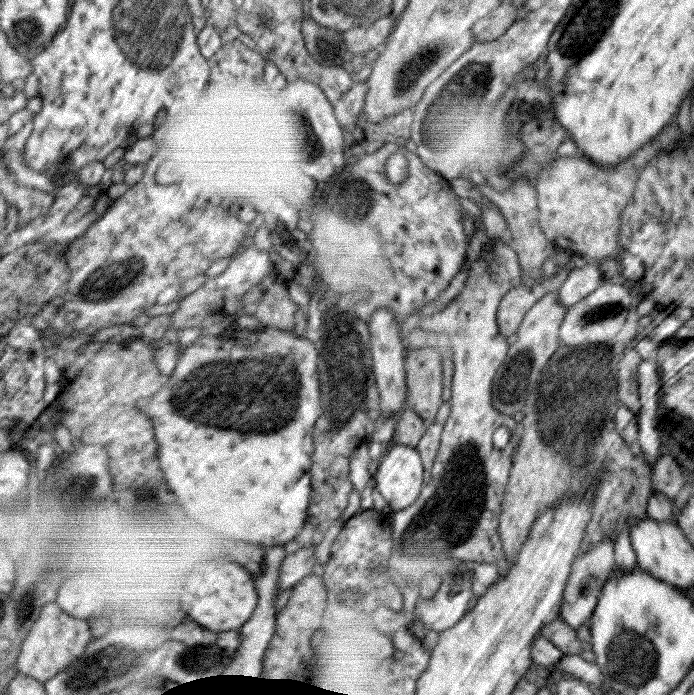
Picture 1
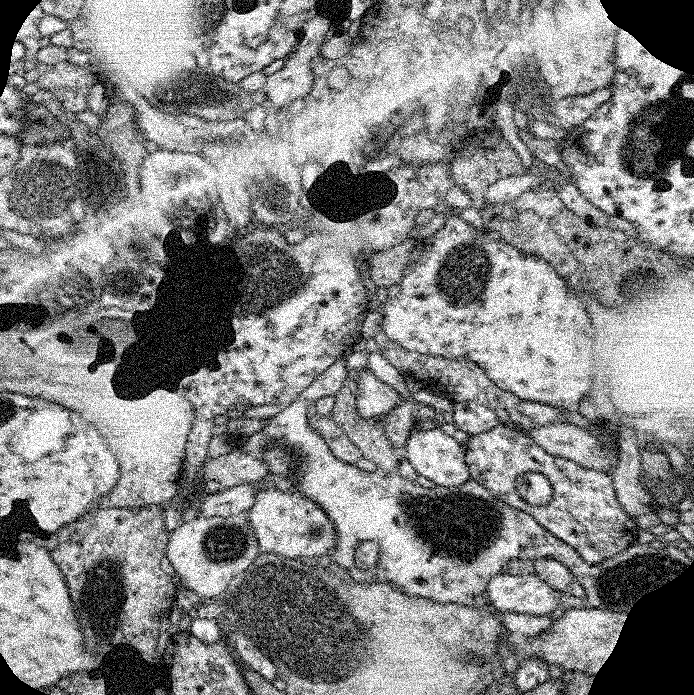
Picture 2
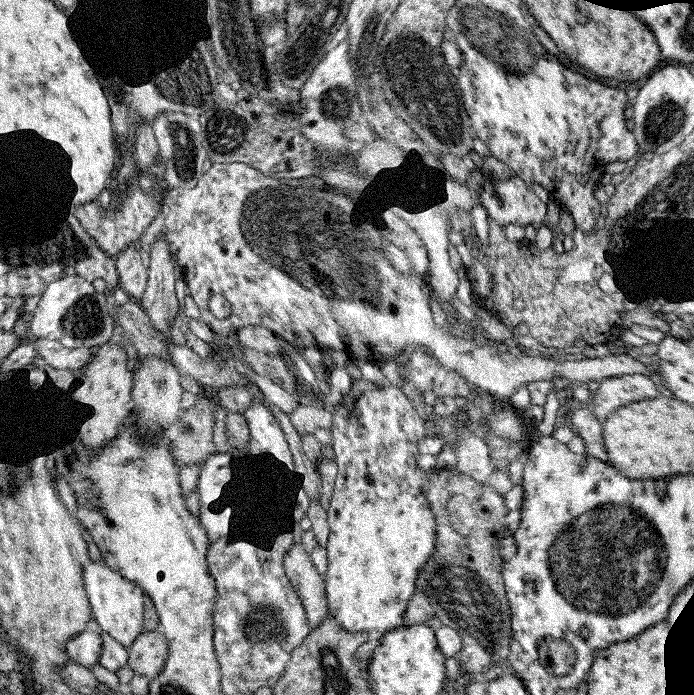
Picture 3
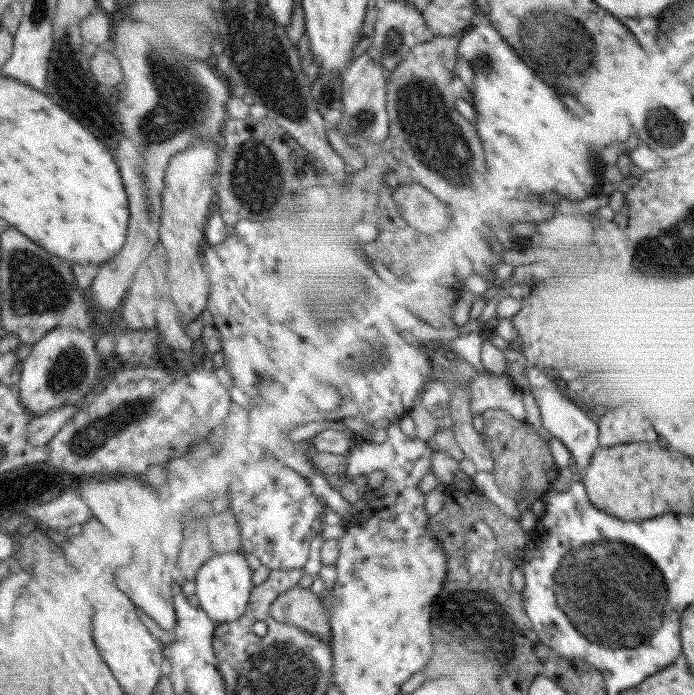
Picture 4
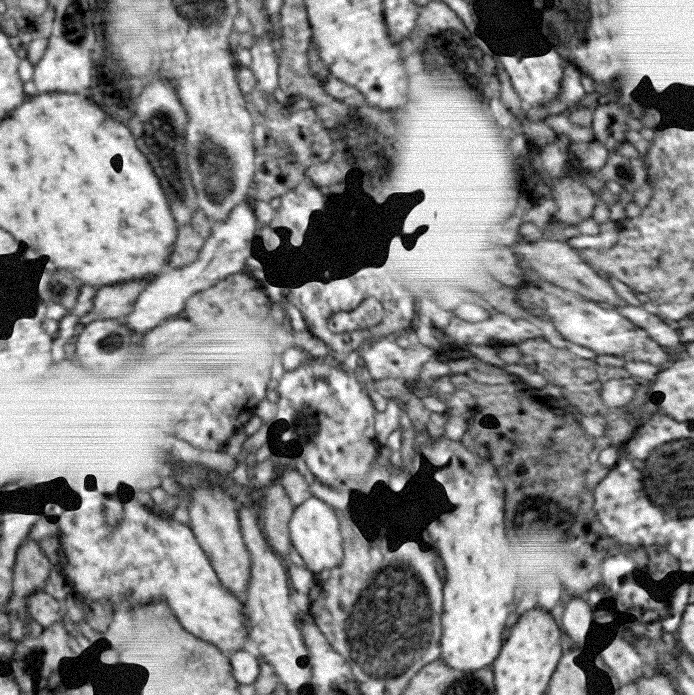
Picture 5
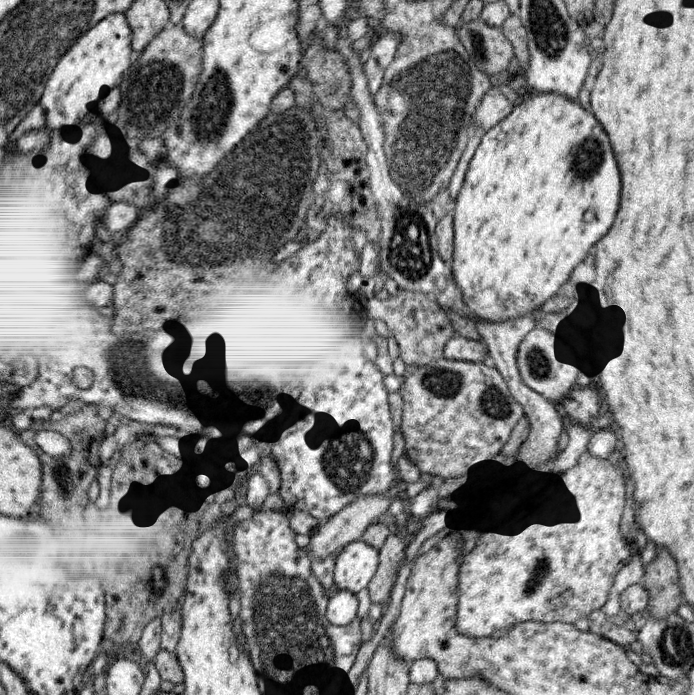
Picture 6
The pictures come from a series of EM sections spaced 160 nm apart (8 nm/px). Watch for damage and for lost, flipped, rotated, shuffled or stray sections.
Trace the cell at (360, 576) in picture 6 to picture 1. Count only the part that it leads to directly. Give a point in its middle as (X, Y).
(400, 478)

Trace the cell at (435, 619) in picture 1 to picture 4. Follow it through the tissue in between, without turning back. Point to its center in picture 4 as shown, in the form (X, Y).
(132, 654)

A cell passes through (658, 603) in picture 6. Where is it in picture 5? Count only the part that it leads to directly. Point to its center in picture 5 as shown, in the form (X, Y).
(32, 569)

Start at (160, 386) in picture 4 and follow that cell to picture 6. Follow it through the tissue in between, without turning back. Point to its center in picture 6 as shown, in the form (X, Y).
(456, 416)

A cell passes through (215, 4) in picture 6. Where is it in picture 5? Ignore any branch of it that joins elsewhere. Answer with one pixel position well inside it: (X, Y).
(401, 15)

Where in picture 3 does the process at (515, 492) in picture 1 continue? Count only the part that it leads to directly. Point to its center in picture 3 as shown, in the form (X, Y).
(20, 548)

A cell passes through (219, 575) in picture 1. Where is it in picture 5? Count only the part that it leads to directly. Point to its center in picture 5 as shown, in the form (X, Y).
(525, 665)

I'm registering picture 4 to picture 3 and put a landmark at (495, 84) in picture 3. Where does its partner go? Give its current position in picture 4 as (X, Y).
(507, 124)

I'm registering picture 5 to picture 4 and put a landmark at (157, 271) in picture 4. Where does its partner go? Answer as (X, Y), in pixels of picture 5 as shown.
(196, 248)

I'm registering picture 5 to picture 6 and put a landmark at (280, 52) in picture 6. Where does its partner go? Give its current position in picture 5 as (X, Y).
(323, 45)

